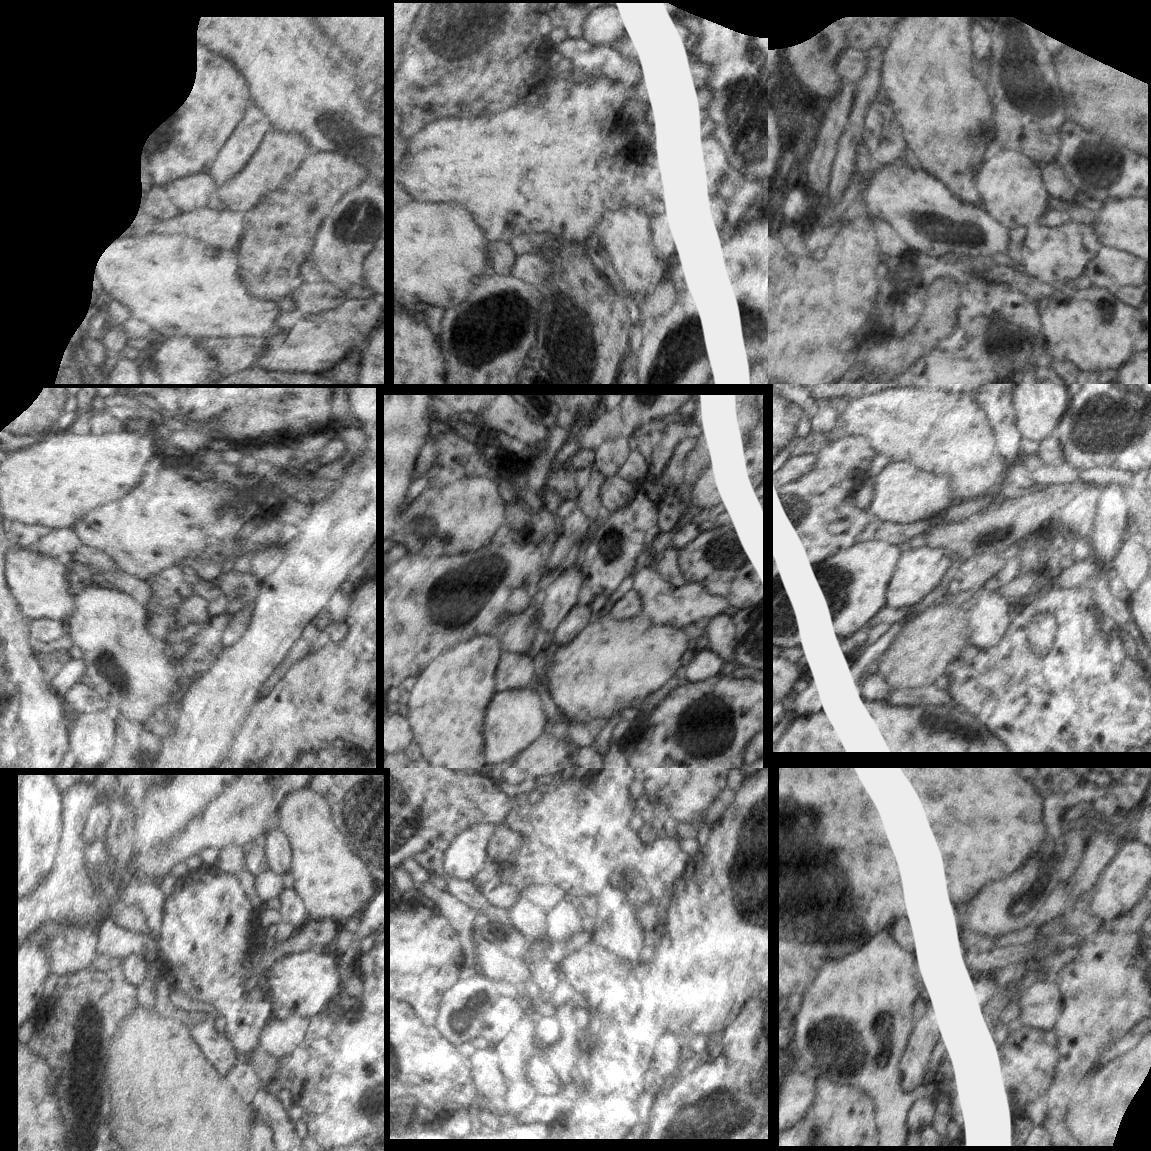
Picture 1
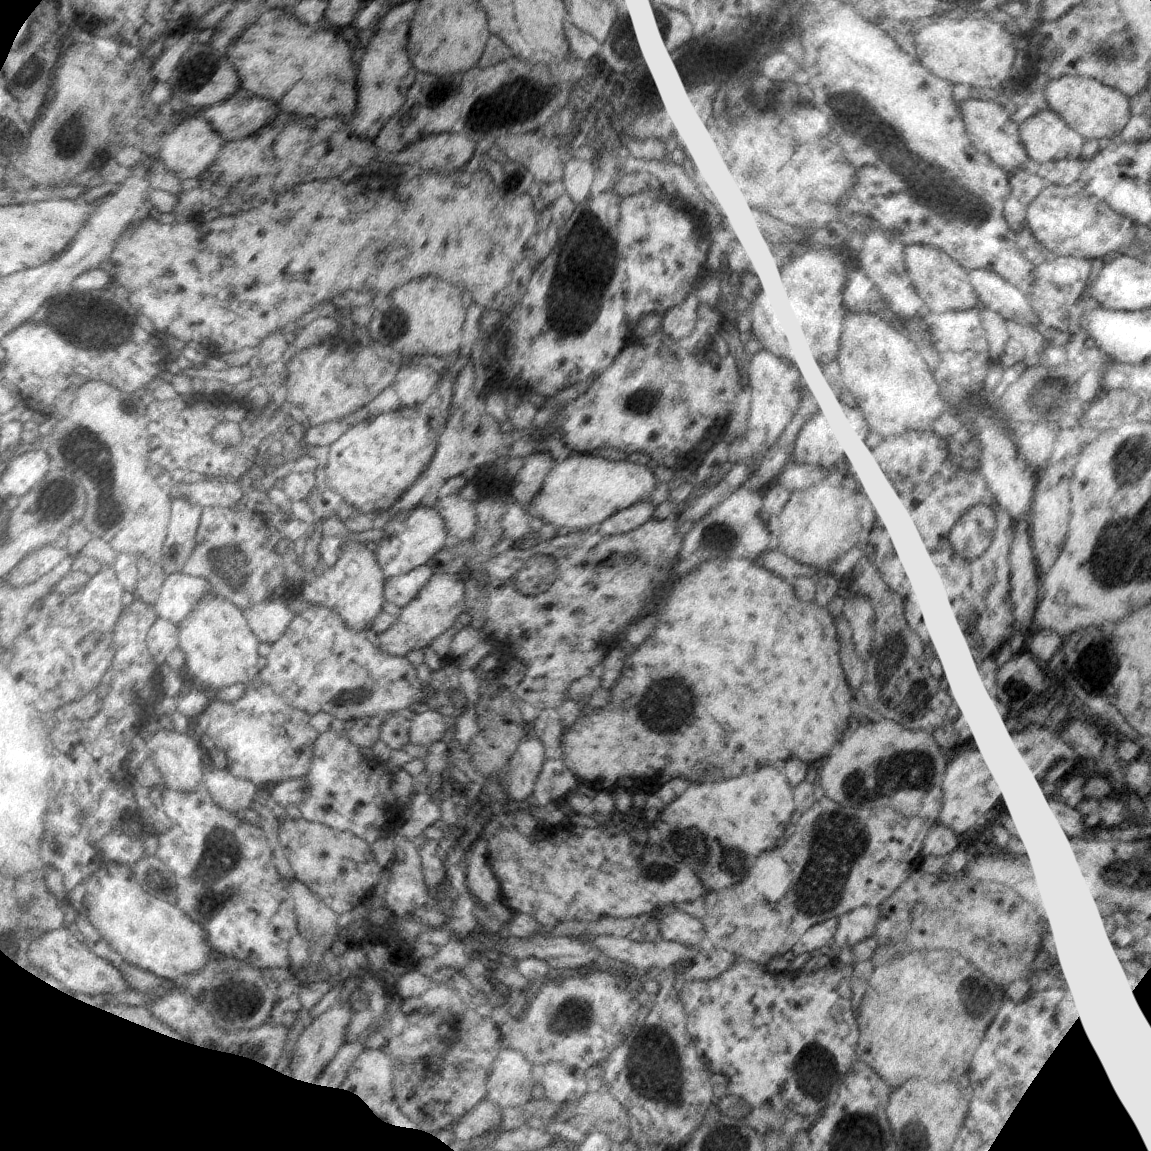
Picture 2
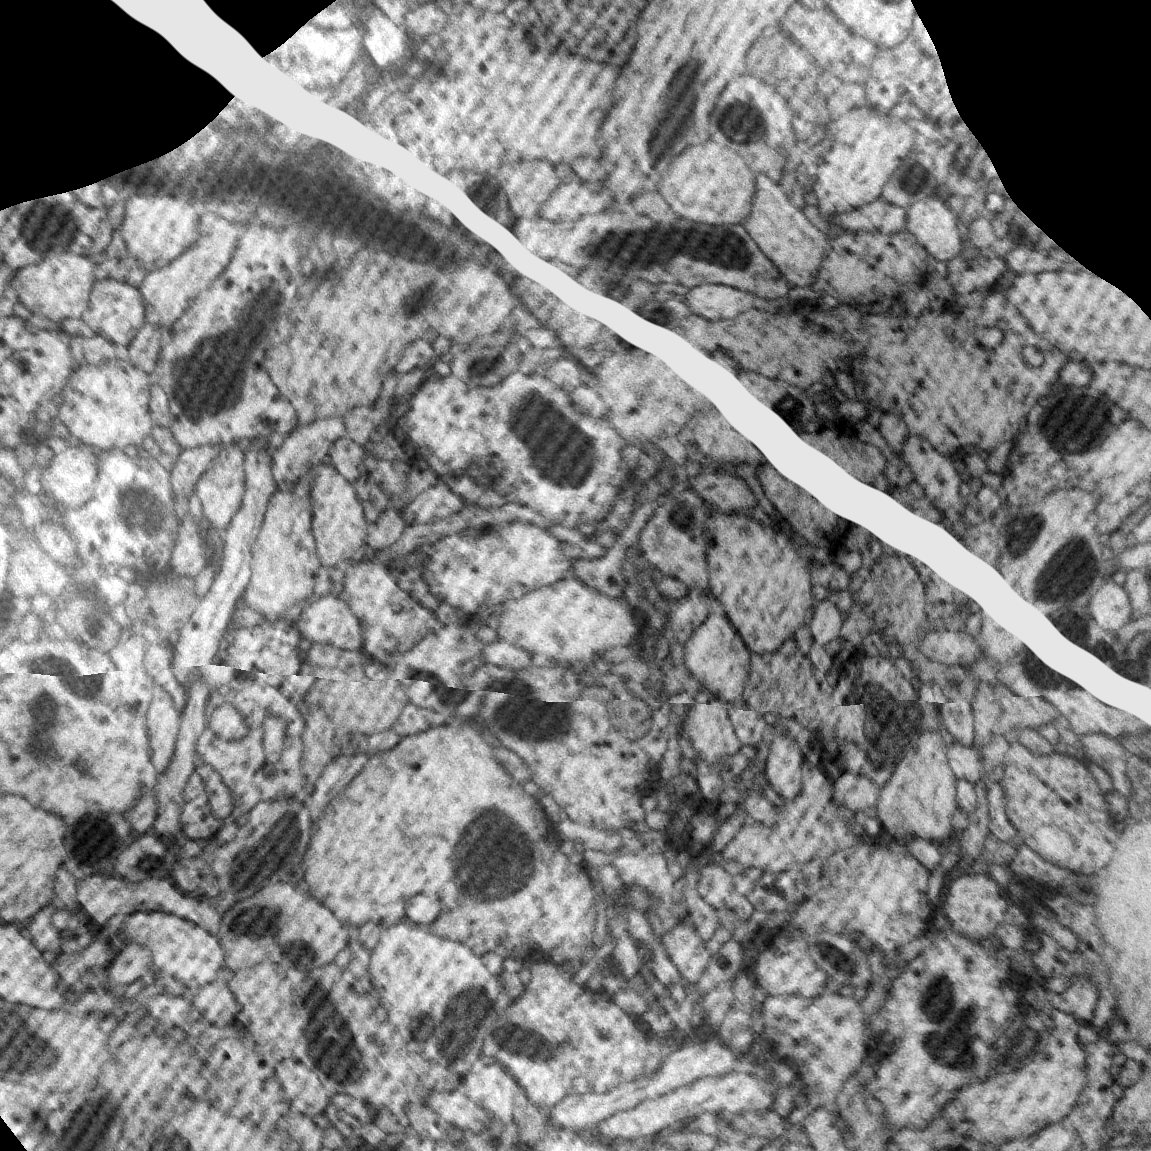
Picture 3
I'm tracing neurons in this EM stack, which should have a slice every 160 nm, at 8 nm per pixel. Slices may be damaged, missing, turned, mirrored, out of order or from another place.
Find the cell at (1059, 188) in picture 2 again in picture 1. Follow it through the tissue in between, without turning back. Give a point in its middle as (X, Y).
(1094, 329)

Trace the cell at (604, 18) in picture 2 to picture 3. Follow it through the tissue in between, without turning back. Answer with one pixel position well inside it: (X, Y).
(526, 184)

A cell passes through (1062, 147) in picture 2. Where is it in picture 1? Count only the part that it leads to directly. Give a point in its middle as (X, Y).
(1054, 253)

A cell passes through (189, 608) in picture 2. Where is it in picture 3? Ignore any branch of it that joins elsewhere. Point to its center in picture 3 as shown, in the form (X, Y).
(963, 761)

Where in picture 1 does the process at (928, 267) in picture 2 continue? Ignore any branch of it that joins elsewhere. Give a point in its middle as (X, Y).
(1039, 398)

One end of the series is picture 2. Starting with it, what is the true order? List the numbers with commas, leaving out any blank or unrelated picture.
2, 3, 1

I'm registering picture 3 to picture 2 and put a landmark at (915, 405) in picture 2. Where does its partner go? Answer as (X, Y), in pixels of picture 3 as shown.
(259, 606)

